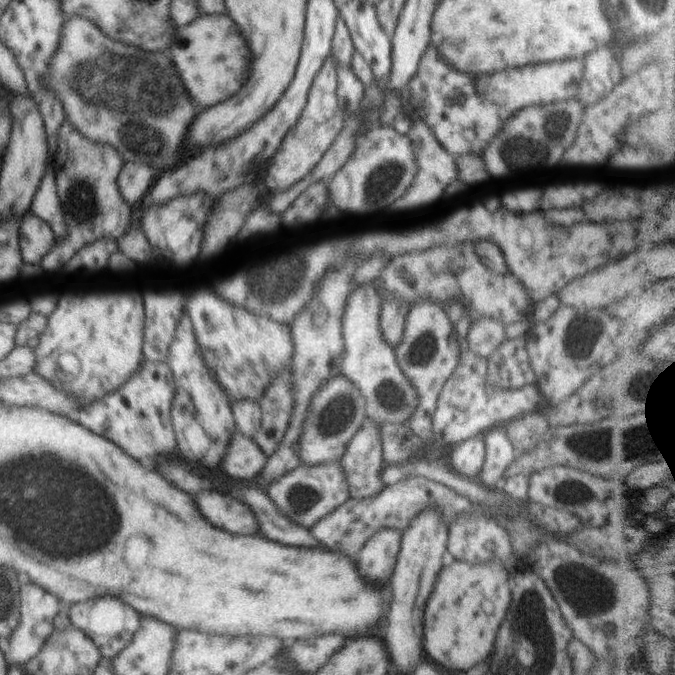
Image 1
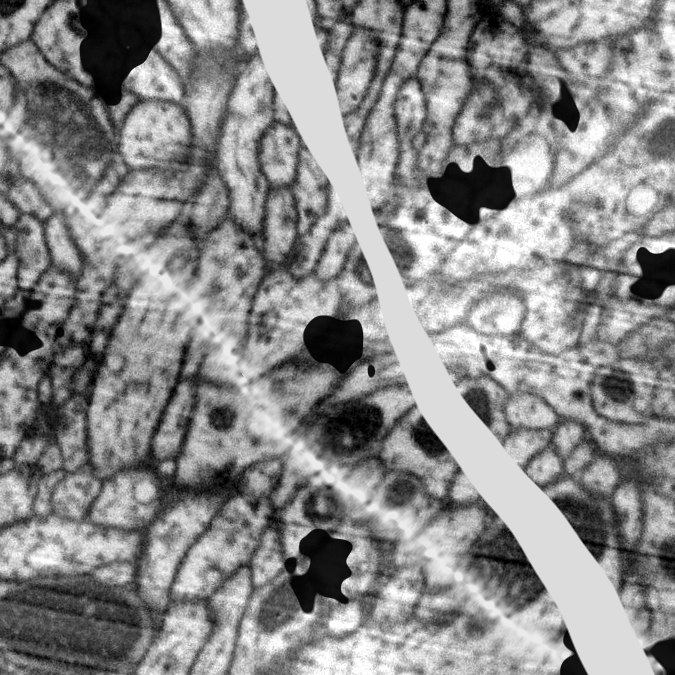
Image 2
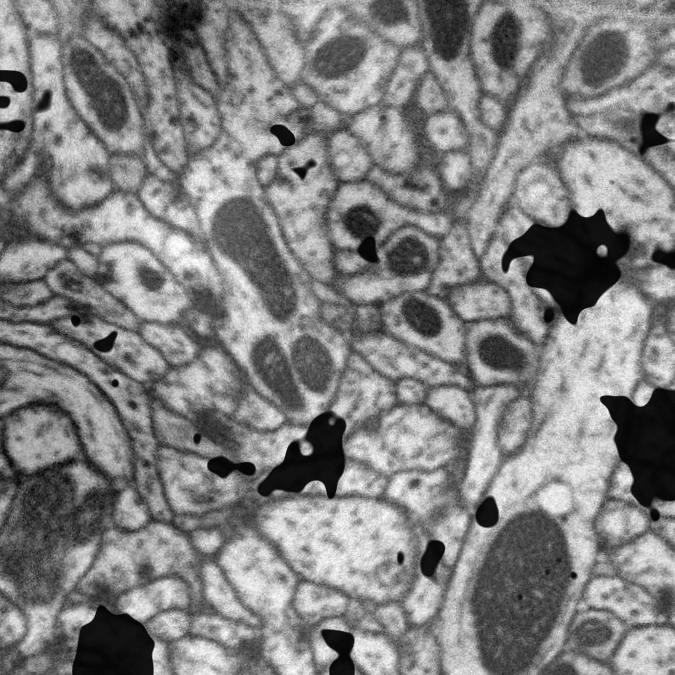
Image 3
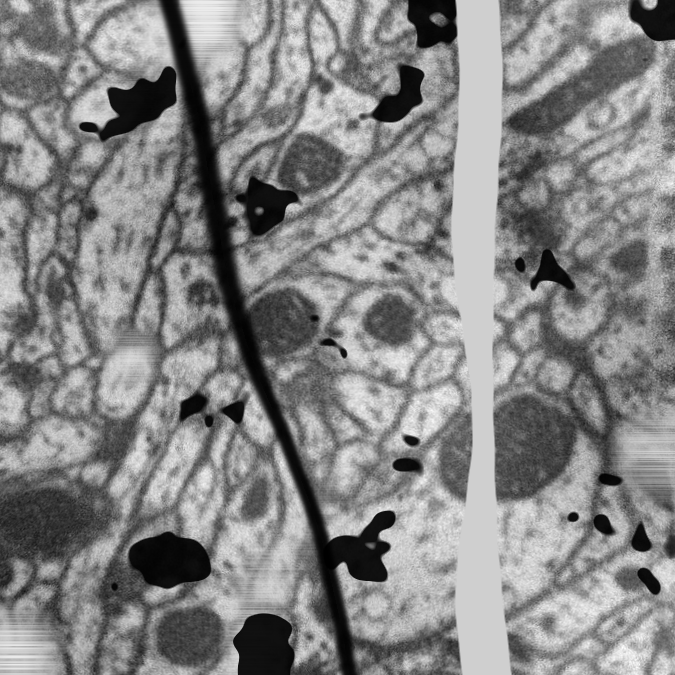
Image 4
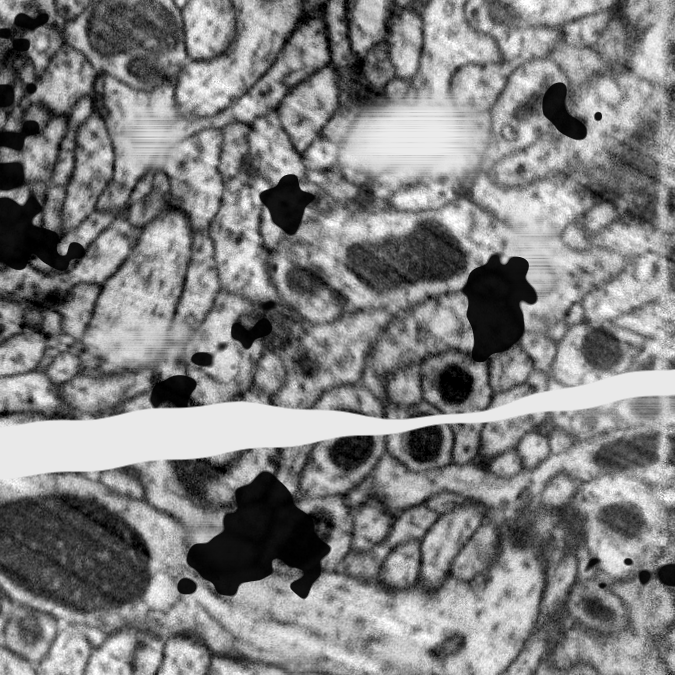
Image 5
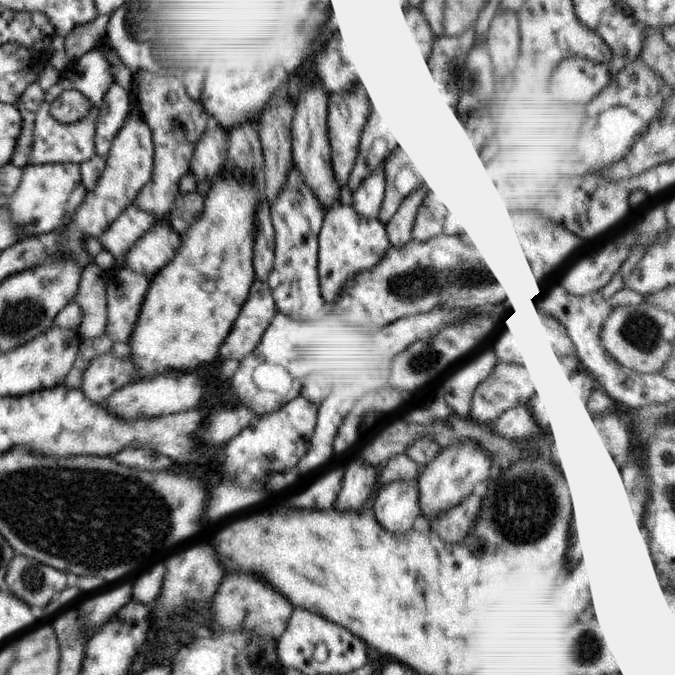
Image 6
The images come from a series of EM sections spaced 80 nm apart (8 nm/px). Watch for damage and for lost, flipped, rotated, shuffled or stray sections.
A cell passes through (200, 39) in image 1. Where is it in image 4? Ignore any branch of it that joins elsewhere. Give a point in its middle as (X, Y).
(118, 238)

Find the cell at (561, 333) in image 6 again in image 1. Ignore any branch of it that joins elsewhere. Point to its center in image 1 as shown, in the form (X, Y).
(484, 338)

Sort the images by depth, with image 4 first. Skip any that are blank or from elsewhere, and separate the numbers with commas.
4, 2, 6, 5, 3, 1

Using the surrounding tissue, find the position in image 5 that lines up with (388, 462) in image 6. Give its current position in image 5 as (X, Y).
(394, 519)

